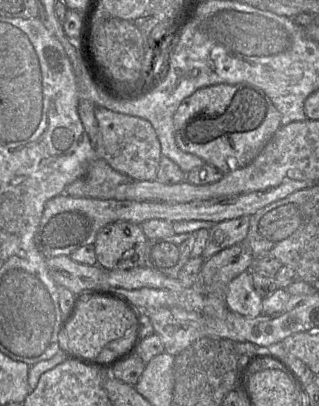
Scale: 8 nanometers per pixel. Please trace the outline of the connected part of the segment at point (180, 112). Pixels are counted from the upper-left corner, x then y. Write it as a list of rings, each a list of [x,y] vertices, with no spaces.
[[[248,83],[199,88],[182,101],[174,115],[179,149],[203,159],[224,174],[250,164],[280,127],[278,109],[260,88]]]

